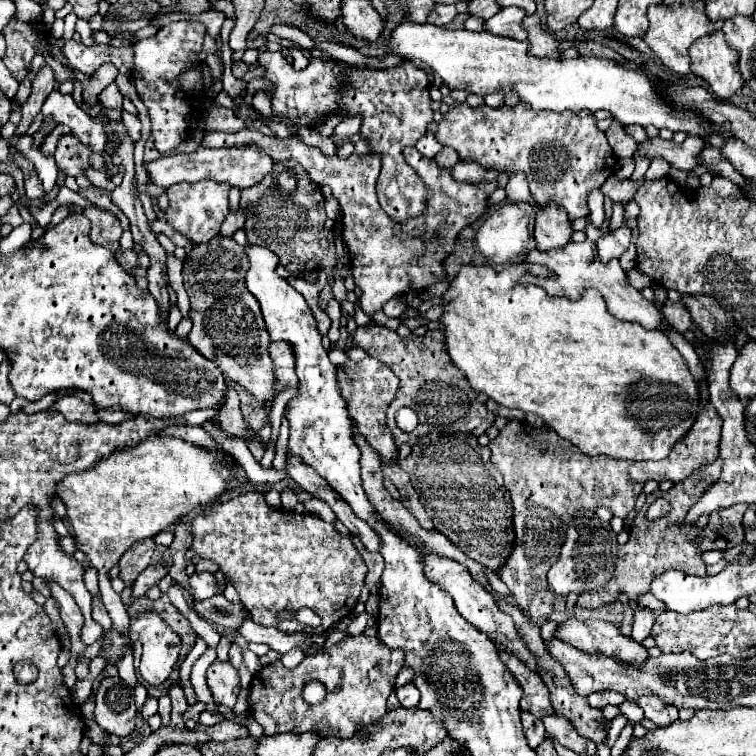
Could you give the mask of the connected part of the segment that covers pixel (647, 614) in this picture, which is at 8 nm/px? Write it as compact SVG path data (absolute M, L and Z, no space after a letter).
M638 610L634 612L634 624L632 624L632 640L642 642L650 636L654 626L654 614L650 610Z

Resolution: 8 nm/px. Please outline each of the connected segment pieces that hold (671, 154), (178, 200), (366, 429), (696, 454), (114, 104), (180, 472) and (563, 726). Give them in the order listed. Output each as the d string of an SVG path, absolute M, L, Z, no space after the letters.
M688 136L682 144L676 144L674 140L648 138L646 142L638 144L634 156L648 156L650 160L662 158L676 170L692 170L694 166L698 166L698 154L702 150L704 144L696 136Z
M212 180L194 182L194 184L180 182L176 186L170 186L166 190L166 194L170 198L170 208L164 210L168 224L198 244L212 240L214 236L220 234L220 224L224 222L224 218L230 212L228 210L230 188L232 186L228 186L228 184L220 184L220 182L212 182Z
M366 356L360 362L346 360L342 366L336 368L336 378L338 378L340 394L348 402L348 412L356 420L360 434L368 440L368 444L372 444L378 450L382 462L394 460L398 456L396 454L398 448L392 442L392 432L386 426L386 408L390 406L390 402L394 400L394 396L398 392L396 374L384 362Z
M712 406L698 412L692 428L672 446L672 452L660 460L660 480L680 482L690 476L696 466L714 462L720 444L720 416Z
M112 82L100 96L98 96L100 104L102 106L108 106L108 108L120 108L122 106L122 100L124 100L124 94L118 90L116 82Z
M152 436L140 442L140 446L136 448L114 452L114 456L96 464L96 468L90 468L80 474L70 474L60 482L58 496L66 504L68 520L74 528L74 540L78 548L88 556L88 562L98 570L102 602L112 618L114 628L120 634L126 634L130 630L130 616L124 608L124 602L120 600L120 594L112 590L110 576L108 576L110 568L120 562L122 554L134 542L154 538L158 532L176 526L184 518L192 518L200 514L206 506L210 506L222 494L226 494L232 480L232 464L234 460L220 448L194 446L190 442L184 442L180 438L170 438L170 436Z
M552 712L552 714L546 714L542 718L544 726L546 726L546 732L548 736L552 736L554 740L558 740L562 746L578 752L578 754L594 754L596 752L596 744L586 738L586 736L580 736L576 726L572 726L572 722L568 722L568 718Z

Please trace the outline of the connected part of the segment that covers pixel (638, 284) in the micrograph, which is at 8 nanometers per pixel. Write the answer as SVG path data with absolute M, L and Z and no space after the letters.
M632 269L627 272L627 278L629 283L636 288L637 290L641 291L643 288L646 287L653 287L654 282L652 281L651 286L651 279L650 277L643 274L640 270Z

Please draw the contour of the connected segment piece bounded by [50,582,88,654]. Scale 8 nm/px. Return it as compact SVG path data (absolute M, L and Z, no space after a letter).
M50 582L50 590L52 590L52 596L56 598L56 606L60 610L62 622L64 622L68 638L70 638L70 652L82 654L88 648L80 638L80 632L84 628L84 616L80 614L80 608L76 606L74 598L64 588L56 586L56 582Z

